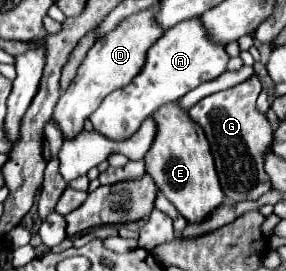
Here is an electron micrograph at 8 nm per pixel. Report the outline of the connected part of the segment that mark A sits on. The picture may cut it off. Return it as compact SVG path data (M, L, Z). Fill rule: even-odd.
M199 18L179 22L147 50L147 62L135 80L121 90L111 92L89 120L103 136L109 136L111 140L125 140L125 136L133 136L143 120L157 112L163 104L175 102L199 84L221 76L227 70L227 60L229 56L225 48L207 38Z

